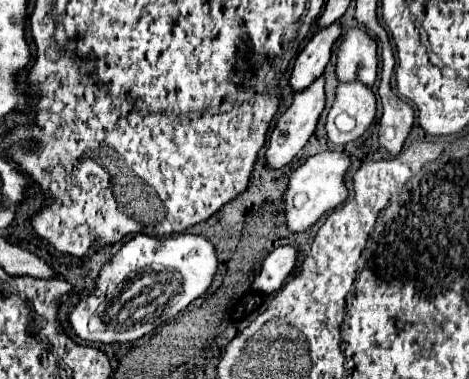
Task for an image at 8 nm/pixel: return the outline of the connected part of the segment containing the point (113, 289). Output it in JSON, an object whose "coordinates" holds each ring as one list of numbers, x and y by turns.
{"coordinates":[[137,234,103,264,93,292,69,310,67,322,71,334,99,344,139,340,159,324,175,318,195,298,203,296,211,286,215,272,215,248,203,236,177,234,155,238]]}

